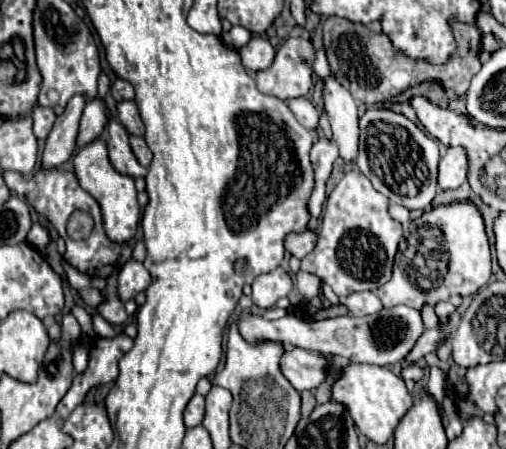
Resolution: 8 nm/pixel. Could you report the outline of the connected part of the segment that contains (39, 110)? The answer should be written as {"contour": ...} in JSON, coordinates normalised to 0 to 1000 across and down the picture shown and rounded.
{"contour":[[[67,238],[63,247],[63,269],[67,269],[67,301],[75,310],[91,310],[107,269],[111,269],[111,252],[99,238]]]}

